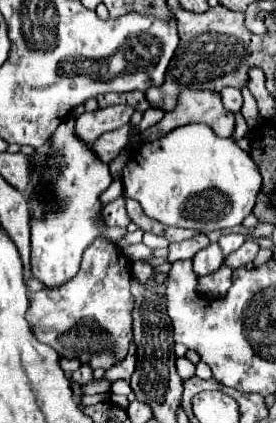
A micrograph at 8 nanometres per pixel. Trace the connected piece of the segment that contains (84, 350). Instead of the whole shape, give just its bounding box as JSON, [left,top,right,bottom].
[27,238,133,368]

